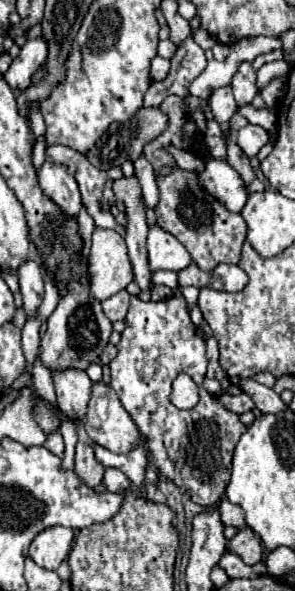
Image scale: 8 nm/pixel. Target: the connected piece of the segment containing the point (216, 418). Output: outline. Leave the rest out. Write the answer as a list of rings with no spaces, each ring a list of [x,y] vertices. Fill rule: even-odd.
[[[131,296],[117,356],[109,364],[111,388],[119,394],[123,408],[145,436],[155,466],[201,506],[217,502],[225,492],[231,478],[229,470],[235,444],[247,430],[237,414],[229,412],[217,396],[211,396],[203,388],[207,370],[205,350],[205,338],[193,326],[183,296],[171,296],[161,302],[143,302],[139,296]],[[181,372],[189,374],[199,386],[199,404],[191,410],[179,410],[169,402],[171,384]]]

